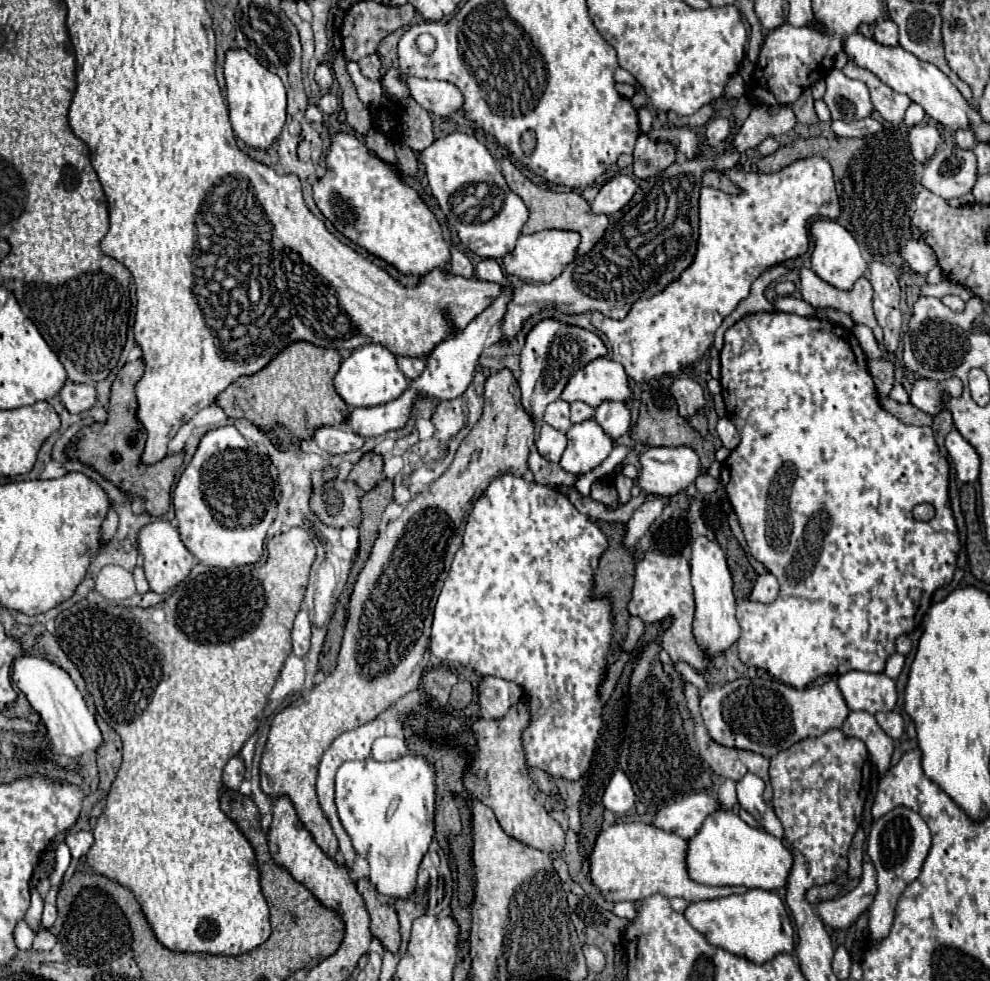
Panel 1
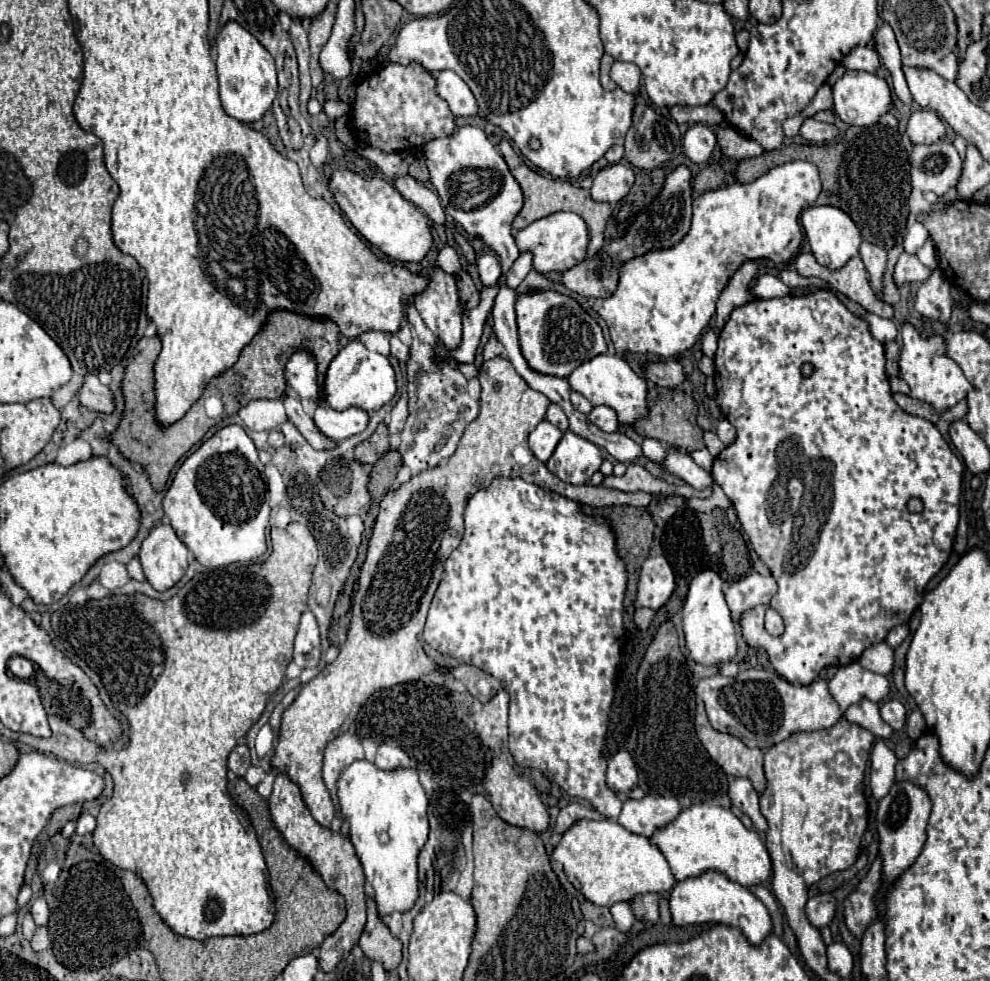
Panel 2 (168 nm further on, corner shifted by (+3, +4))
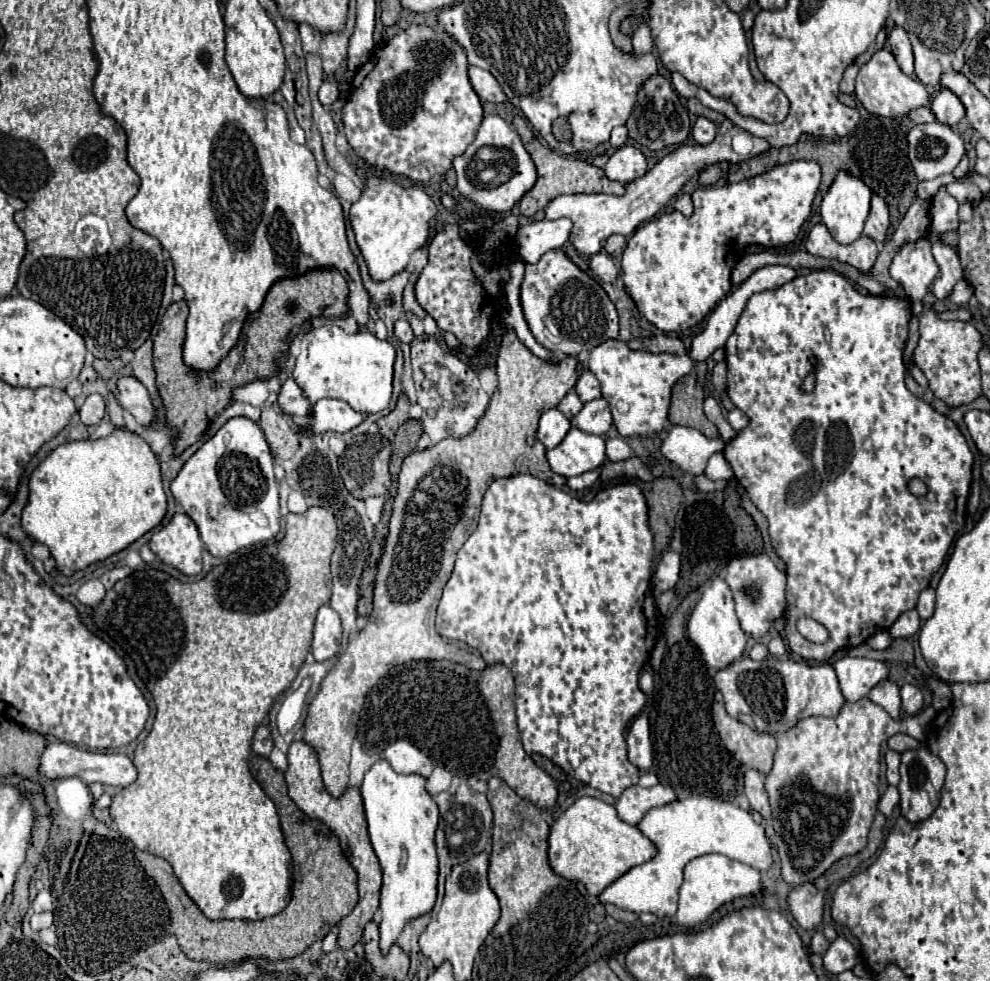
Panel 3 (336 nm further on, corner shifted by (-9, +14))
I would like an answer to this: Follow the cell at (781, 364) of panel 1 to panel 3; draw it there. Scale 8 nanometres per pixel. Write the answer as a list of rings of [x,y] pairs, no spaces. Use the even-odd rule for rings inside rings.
[[[813,270],[807,276],[795,276],[791,282],[783,284],[777,290],[767,290],[753,294],[747,302],[747,308],[743,310],[735,332],[729,336],[725,344],[727,354],[727,394],[731,402],[743,410],[749,416],[749,426],[739,432],[731,442],[725,444],[725,458],[731,464],[735,478],[739,484],[747,490],[751,502],[765,514],[769,520],[769,536],[771,544],[777,552],[777,556],[787,564],[787,642],[789,648],[805,658],[815,662],[825,662],[837,652],[839,648],[853,648],[863,644],[873,632],[881,628],[889,628],[897,616],[905,610],[915,608],[917,598],[921,590],[929,586],[931,576],[939,570],[943,564],[955,534],[963,528],[965,520],[965,506],[969,496],[969,484],[971,484],[971,466],[973,466],[973,454],[965,436],[959,432],[957,424],[949,420],[947,416],[935,412],[927,402],[913,396],[905,386],[905,364],[903,364],[903,348],[905,340],[909,336],[909,318],[911,318],[911,300],[899,298],[899,296],[863,296],[859,294],[849,280],[835,272],[835,270]],[[809,356],[817,358],[817,364],[813,366],[809,362]],[[807,372],[815,372],[815,392],[803,394],[801,382],[807,376]],[[919,476],[929,492],[925,496],[913,496],[907,490],[907,482],[911,478]],[[801,616],[809,616],[817,622],[821,622],[829,630],[829,640],[825,644],[813,644],[805,640],[797,632],[797,620]]]

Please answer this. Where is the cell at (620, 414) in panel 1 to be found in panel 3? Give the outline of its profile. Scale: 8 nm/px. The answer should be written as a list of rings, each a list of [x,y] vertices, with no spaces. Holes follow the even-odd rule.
[[[603,398],[583,404],[581,412],[575,414],[575,418],[571,418],[571,426],[597,436],[605,434],[611,428],[611,424],[613,424],[613,418],[609,412],[609,404]]]

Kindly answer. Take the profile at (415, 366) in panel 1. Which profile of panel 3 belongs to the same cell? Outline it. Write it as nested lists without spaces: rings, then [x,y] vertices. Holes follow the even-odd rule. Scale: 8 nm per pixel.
[[[397,320],[397,322],[393,324],[393,334],[395,334],[401,342],[405,342],[405,344],[409,344],[409,342],[413,340],[413,330],[411,330],[411,326],[407,324],[407,320]]]

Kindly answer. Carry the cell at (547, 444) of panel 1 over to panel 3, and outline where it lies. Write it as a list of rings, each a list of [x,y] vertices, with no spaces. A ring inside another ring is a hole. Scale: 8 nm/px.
[[[551,408],[541,414],[537,438],[545,448],[555,448],[565,438],[569,428],[571,428],[571,422],[557,408]]]

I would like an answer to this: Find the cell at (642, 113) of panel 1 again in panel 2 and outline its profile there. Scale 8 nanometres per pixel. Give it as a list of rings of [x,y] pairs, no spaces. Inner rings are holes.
[[[615,62],[611,68],[611,78],[627,90],[631,96],[639,96],[639,80],[641,80],[641,70],[635,64],[625,64],[625,62]]]

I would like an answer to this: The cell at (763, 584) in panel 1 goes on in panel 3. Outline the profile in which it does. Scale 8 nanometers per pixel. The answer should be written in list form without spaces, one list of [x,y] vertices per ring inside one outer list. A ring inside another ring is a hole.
[[[749,554],[749,556],[735,556],[725,570],[723,580],[731,588],[737,618],[741,622],[741,628],[751,638],[763,638],[775,618],[783,616],[785,612],[785,584],[787,576],[781,572],[769,556],[765,554]]]

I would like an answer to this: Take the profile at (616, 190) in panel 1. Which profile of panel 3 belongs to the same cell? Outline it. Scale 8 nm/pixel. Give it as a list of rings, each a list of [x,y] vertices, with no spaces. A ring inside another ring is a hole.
[[[625,144],[607,160],[603,170],[609,180],[629,184],[631,180],[635,180],[647,172],[647,160],[639,148]]]

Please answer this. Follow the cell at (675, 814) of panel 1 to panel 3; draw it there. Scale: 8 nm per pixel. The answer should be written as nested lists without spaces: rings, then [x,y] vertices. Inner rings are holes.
[[[657,784],[653,788],[631,786],[625,788],[623,794],[617,798],[617,816],[627,824],[637,824],[643,814],[655,806],[663,806],[675,800],[675,792],[671,786]]]

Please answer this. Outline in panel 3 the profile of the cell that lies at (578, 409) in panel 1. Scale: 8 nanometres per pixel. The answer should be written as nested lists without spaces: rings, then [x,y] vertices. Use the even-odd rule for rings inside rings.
[[[585,370],[579,376],[577,384],[575,384],[575,392],[577,392],[577,396],[579,396],[581,402],[589,402],[589,400],[601,398],[601,386],[599,386],[599,380],[595,378],[595,374],[589,372],[589,370]]]

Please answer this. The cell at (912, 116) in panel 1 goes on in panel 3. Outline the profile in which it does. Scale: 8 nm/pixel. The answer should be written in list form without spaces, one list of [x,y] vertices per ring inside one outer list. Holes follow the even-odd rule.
[[[895,26],[891,32],[889,32],[889,48],[893,52],[893,56],[897,58],[901,70],[907,74],[907,76],[913,76],[913,50],[911,50],[911,42],[907,38],[907,32],[899,26]]]

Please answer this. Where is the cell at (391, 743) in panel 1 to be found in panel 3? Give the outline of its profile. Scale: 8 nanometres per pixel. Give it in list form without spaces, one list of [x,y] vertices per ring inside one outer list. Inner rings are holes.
[[[407,740],[393,742],[385,750],[383,756],[391,762],[393,770],[399,774],[419,774],[419,776],[427,778],[433,772],[433,762]]]

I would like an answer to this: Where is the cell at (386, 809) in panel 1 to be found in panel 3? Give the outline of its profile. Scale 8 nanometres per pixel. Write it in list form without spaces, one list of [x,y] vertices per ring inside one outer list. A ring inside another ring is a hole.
[[[377,760],[365,774],[365,780],[361,784],[361,796],[365,804],[371,844],[383,868],[379,902],[379,948],[383,954],[387,954],[389,948],[397,942],[403,926],[413,918],[429,914],[435,904],[439,874],[435,830],[439,810],[435,800],[425,790],[423,776],[397,774],[391,764],[387,764],[387,760]]]

